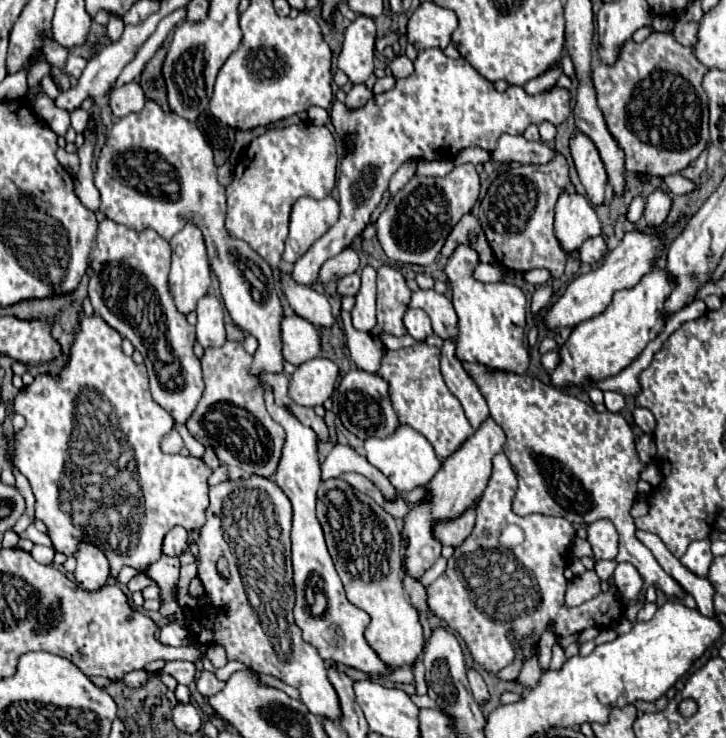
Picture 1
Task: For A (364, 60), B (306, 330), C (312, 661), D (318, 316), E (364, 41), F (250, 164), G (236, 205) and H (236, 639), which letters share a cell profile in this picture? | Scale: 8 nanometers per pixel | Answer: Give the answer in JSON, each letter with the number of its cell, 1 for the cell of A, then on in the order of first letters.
{"A":1,"B":2,"C":3,"D":4,"E":1,"F":5,"G":5,"H":3}

